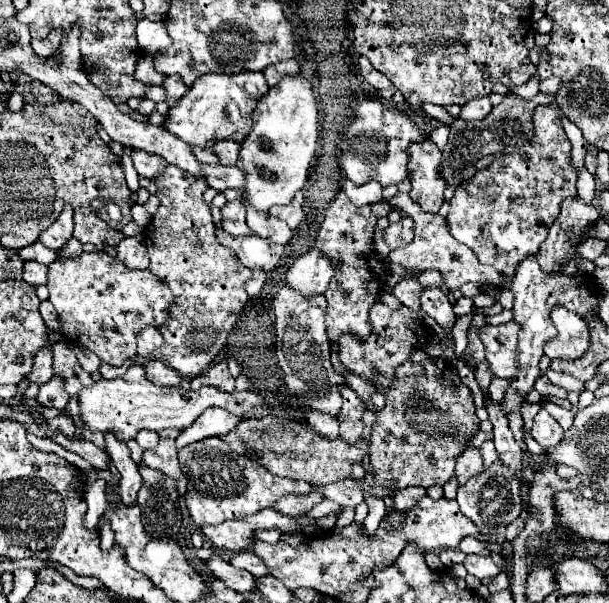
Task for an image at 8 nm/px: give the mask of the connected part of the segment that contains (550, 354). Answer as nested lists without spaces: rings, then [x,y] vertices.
[[[563,306],[555,308],[551,312],[553,324],[557,328],[557,336],[545,344],[545,356],[547,358],[563,358],[563,360],[571,360],[571,358],[579,358],[587,352],[587,348],[591,346],[589,342],[589,326],[587,322],[575,314],[565,310]]]

